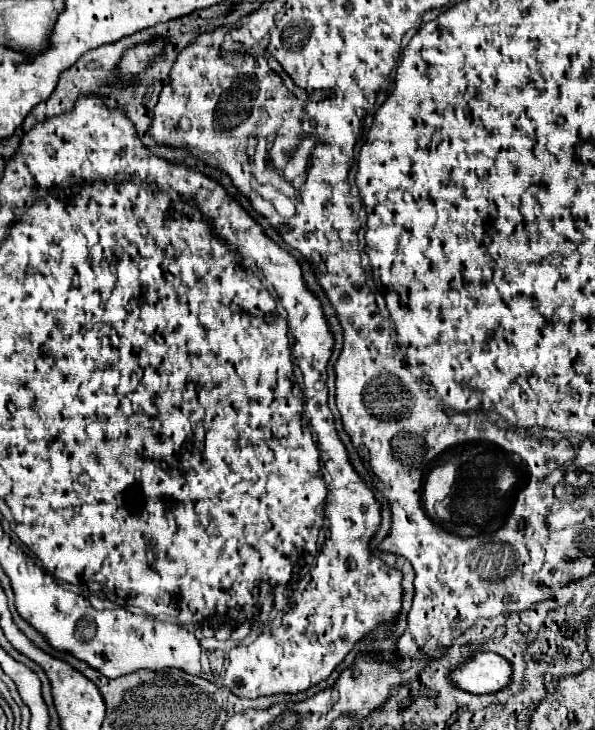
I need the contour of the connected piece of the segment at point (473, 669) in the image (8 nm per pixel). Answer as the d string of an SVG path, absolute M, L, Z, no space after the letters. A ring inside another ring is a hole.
M478 652L464 668L452 672L452 680L472 694L496 694L512 680L512 664L494 652Z

